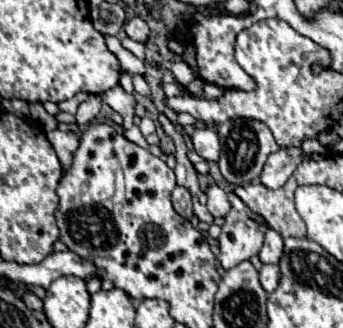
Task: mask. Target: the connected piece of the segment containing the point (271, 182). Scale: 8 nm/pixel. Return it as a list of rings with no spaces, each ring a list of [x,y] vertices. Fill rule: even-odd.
[[[283,147],[277,153],[269,155],[263,173],[261,183],[269,189],[279,189],[287,183],[287,179],[293,175],[293,171],[305,161],[305,153],[301,147]]]

